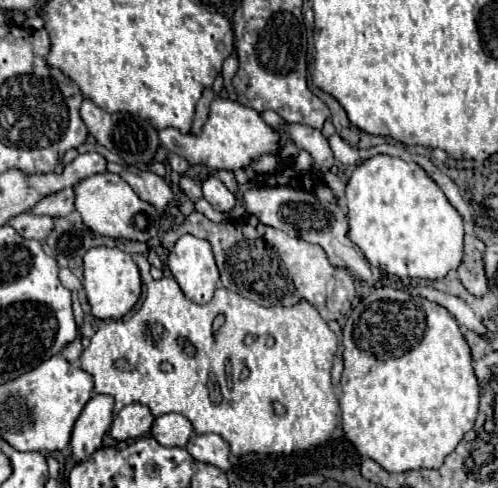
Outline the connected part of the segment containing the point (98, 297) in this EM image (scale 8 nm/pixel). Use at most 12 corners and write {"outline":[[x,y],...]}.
{"outline":[[99,246],[85,254],[91,314],[123,318],[141,294],[131,254]]}

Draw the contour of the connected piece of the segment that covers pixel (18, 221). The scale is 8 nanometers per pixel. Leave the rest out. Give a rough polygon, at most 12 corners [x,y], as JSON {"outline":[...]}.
{"outline":[[31,212],[9,224],[23,236],[43,240],[53,230],[51,216]]}

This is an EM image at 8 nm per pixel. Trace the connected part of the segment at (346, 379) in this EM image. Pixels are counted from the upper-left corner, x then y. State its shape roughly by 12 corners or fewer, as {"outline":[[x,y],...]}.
{"outline":[[379,286],[343,328],[341,422],[387,472],[477,418],[455,318]]}

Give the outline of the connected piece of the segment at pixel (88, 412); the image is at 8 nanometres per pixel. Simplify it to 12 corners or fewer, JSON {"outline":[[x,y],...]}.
{"outline":[[95,394],[71,432],[73,460],[101,448],[113,420],[111,396]]}

